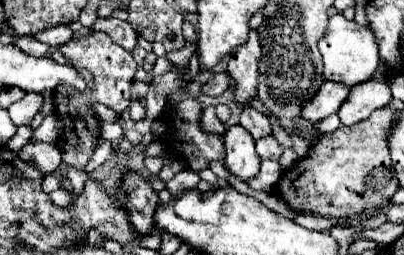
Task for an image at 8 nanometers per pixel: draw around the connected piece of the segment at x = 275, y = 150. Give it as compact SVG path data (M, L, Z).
M264 136L262 140L256 140L256 152L262 160L270 158L270 160L278 160L282 156L282 148L280 144L274 140L274 136Z

